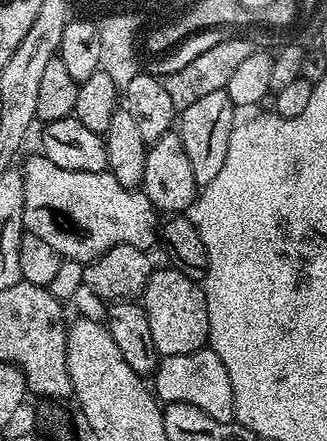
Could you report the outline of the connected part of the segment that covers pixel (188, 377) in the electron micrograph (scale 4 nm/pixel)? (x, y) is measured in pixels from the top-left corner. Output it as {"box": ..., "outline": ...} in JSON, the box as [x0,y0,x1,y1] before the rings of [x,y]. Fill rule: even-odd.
{"box":[153,346,235,422],"outline":[[[210,346],[202,347],[200,351],[193,353],[162,356],[153,376],[153,394],[160,404],[193,405],[193,409],[201,409],[201,413],[209,413],[209,417],[213,417],[213,421],[235,422],[233,381],[229,381],[229,373],[225,369],[225,364],[221,362],[221,357],[217,357],[217,353],[212,351]]]}

